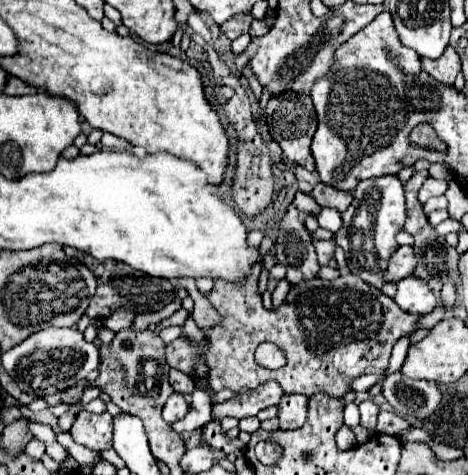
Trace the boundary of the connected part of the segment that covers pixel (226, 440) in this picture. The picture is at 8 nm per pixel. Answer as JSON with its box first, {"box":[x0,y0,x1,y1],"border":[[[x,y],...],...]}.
{"box":[203,418,243,454],"border":[[[213,418],[209,424],[203,426],[203,442],[207,446],[211,446],[213,450],[217,452],[223,452],[223,454],[241,454],[243,450],[243,442],[239,438],[231,440],[223,430],[221,430],[221,420]]]}

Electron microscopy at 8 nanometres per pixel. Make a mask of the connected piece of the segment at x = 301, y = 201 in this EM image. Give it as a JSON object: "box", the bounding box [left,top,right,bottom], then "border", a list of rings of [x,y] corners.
{"box":[293,192,321,216],"border":[[[297,192],[295,194],[295,200],[293,200],[293,206],[303,212],[303,214],[313,214],[317,216],[321,212],[321,206],[309,196],[309,194],[303,194],[303,192]]]}

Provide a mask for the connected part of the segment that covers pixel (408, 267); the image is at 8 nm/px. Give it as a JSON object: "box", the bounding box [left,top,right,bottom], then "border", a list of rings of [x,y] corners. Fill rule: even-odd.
{"box":[385,246,415,282],"border":[[[399,246],[395,254],[389,258],[389,266],[385,270],[385,282],[399,282],[401,278],[413,274],[415,270],[415,254],[411,246]]]}

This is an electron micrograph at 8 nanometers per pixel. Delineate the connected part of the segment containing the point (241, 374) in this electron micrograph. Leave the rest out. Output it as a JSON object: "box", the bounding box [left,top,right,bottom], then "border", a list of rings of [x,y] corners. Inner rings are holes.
{"box":[167,264,421,396],"border":[[[255,264],[243,286],[227,284],[223,280],[215,282],[207,298],[213,304],[213,308],[221,314],[223,318],[221,324],[211,330],[205,330],[209,338],[207,346],[197,348],[185,338],[177,338],[171,344],[167,344],[167,364],[171,368],[191,374],[195,366],[195,358],[199,356],[199,352],[203,352],[209,364],[209,386],[215,392],[223,388],[241,392],[243,388],[249,390],[249,388],[257,388],[267,380],[277,380],[287,394],[313,396],[323,392],[329,396],[343,396],[349,392],[347,388],[349,380],[365,374],[367,368],[371,368],[377,360],[379,360],[379,372],[375,374],[383,378],[395,342],[403,336],[413,334],[419,328],[421,316],[405,314],[393,302],[393,298],[385,296],[381,290],[369,286],[367,282],[361,282],[361,278],[353,274],[339,276],[337,280],[331,282],[321,278],[301,282],[291,288],[287,302],[285,306],[281,306],[281,310],[277,312],[275,308],[265,310],[258,288],[261,271],[262,265]],[[331,292],[339,292],[337,294],[339,312],[335,310],[335,300],[333,300],[335,294]],[[261,342],[277,344],[287,356],[287,366],[283,366],[281,370],[265,370],[257,366],[253,360],[253,352]]]}

